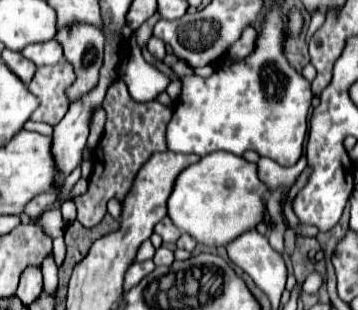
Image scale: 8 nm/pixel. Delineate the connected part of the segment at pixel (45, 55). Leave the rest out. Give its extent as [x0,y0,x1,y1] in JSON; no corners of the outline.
[21,41,63,67]

